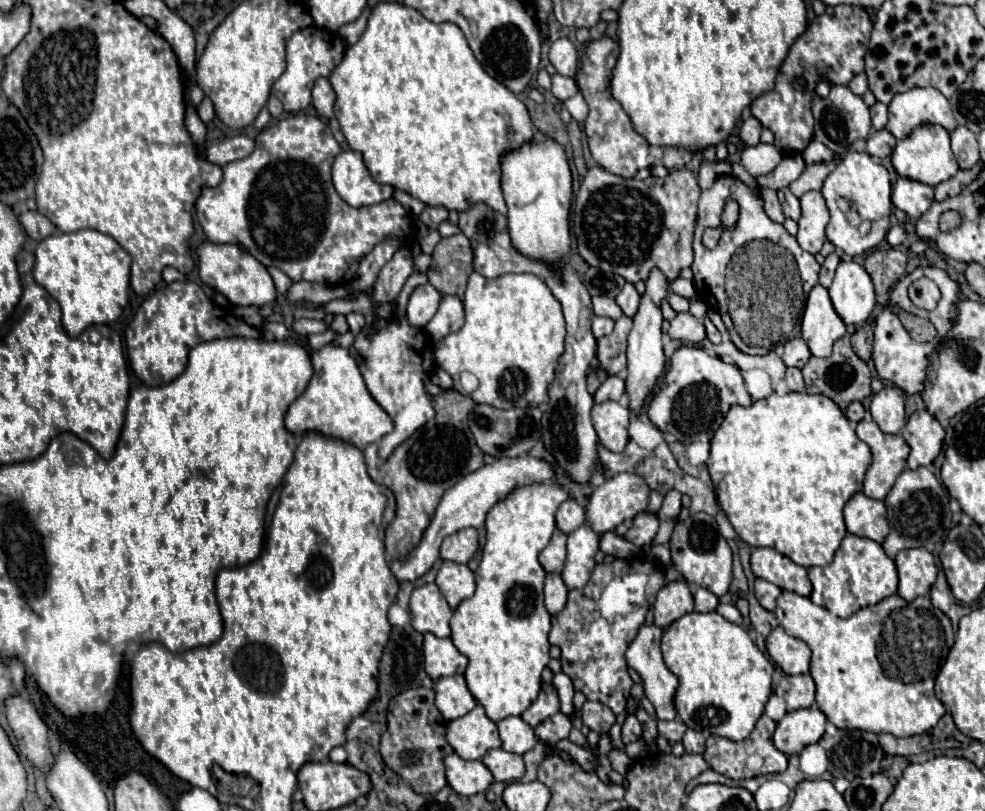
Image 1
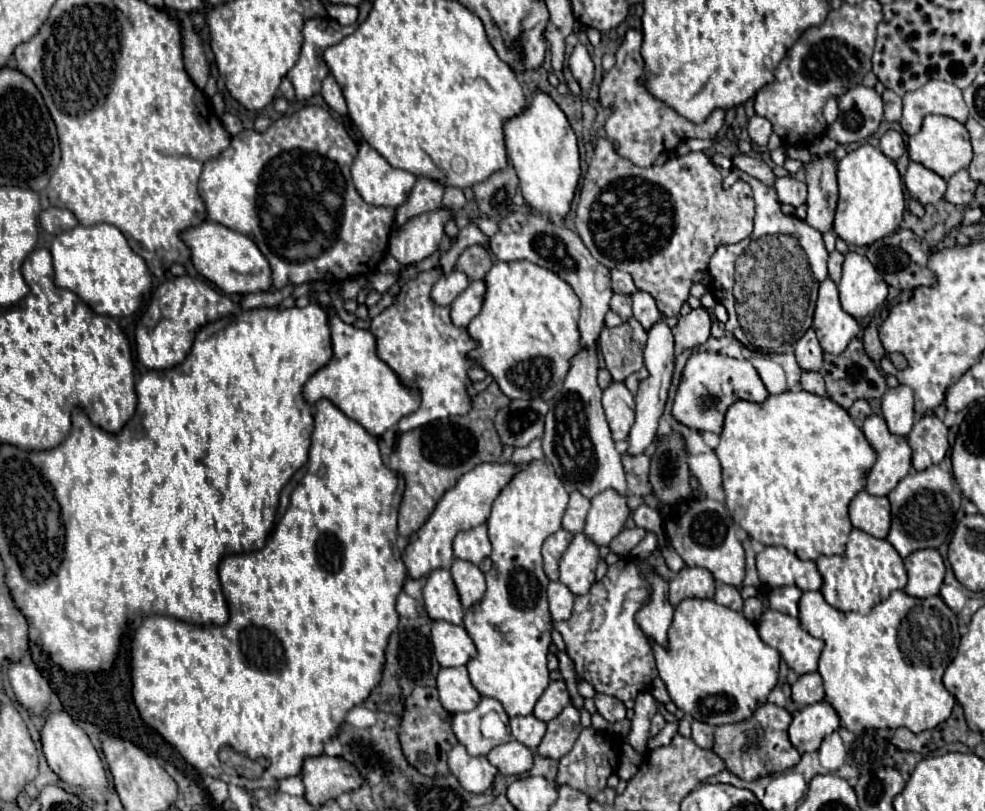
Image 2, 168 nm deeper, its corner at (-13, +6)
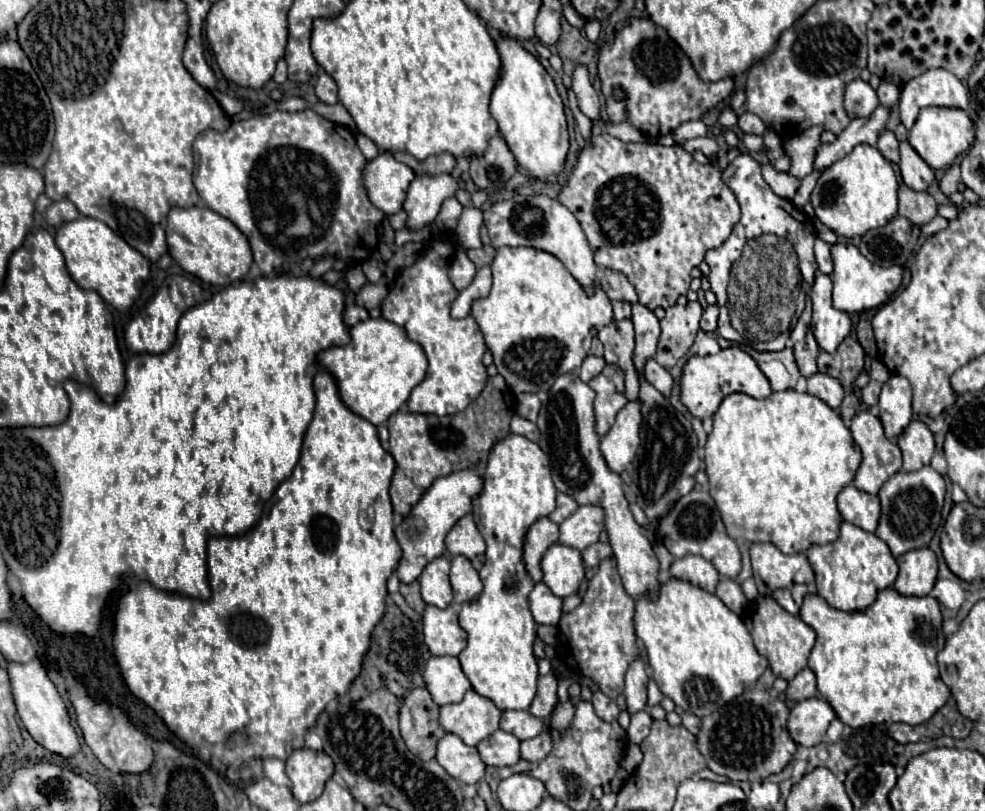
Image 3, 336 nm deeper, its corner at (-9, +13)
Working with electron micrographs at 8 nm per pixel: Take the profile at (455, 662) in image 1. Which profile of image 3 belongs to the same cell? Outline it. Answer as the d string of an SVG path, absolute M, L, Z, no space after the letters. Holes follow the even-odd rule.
M426 605L424 609L424 643L432 655L460 655L466 647L466 631L458 623L454 607L438 609Z

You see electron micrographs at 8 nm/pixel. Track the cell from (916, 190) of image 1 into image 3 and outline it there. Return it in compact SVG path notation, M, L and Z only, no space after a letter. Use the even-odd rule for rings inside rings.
M908 141L900 143L900 173L904 183L914 191L926 191L926 187L934 181L934 171L926 161L922 161Z

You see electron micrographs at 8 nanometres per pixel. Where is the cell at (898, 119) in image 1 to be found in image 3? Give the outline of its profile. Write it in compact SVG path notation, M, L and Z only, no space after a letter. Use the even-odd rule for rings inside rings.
M930 69L902 87L900 117L906 129L912 129L922 107L958 107L968 109L968 89L946 69Z

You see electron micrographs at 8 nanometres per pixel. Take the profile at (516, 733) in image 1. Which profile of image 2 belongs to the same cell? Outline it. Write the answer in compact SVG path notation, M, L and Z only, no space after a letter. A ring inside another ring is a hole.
M514 716L510 718L510 730L512 730L512 738L516 738L518 742L522 742L528 748L538 748L544 734L546 734L546 722L530 716Z

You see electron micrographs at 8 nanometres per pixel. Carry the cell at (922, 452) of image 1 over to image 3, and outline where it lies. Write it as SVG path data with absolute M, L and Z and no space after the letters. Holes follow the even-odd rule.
M912 421L898 439L902 451L902 471L918 471L930 465L934 453L934 437L922 421Z

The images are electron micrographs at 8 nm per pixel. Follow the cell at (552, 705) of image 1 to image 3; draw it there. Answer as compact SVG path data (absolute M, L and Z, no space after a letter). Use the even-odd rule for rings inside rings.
M552 673L550 675L542 675L538 679L538 693L536 693L536 697L534 697L534 701L532 701L530 709L528 709L534 717L546 719L554 711L556 701L558 701L556 687L558 687L558 679Z

